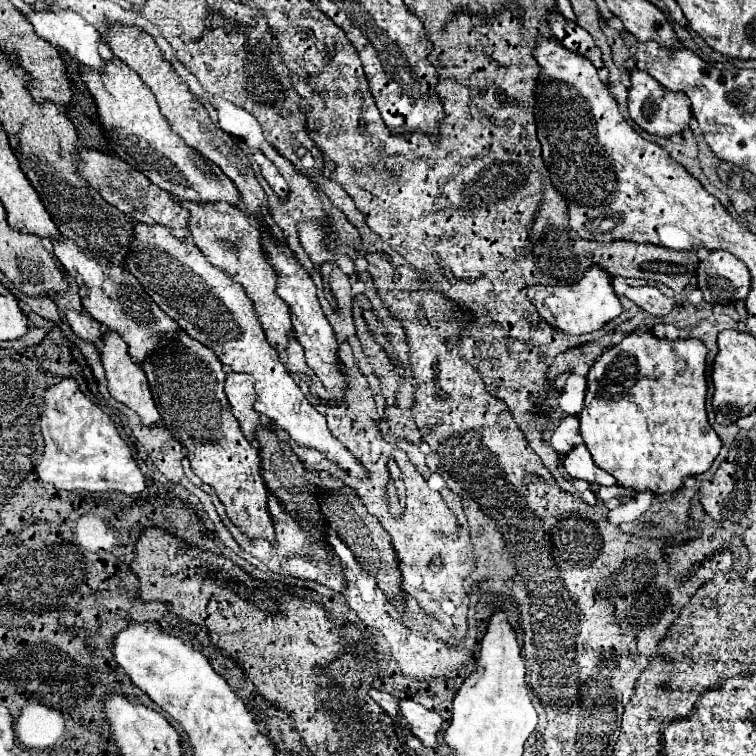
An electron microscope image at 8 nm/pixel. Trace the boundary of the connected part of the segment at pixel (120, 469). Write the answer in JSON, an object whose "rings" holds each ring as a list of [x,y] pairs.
{"rings":[[[64,378],[60,384],[44,392],[46,410],[42,414],[44,454],[36,472],[42,482],[50,482],[62,490],[88,492],[142,492],[146,482],[136,466],[128,444],[120,438],[114,422],[92,400],[88,400],[74,378]]]}

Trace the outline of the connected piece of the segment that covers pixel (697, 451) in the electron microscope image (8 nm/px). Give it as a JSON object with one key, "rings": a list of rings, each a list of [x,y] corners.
{"rings":[[[648,330],[640,334],[626,334],[620,344],[606,348],[594,362],[588,372],[588,390],[580,412],[580,430],[594,462],[616,476],[618,484],[628,484],[636,492],[650,490],[654,494],[672,494],[682,486],[684,476],[706,472],[712,466],[722,440],[706,416],[706,356],[708,348],[702,340],[668,340],[658,338]]]}

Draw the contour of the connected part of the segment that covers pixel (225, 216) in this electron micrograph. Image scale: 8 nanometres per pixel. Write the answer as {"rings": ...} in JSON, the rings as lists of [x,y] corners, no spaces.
{"rings":[[[182,202],[184,208],[190,210],[190,234],[194,238],[194,244],[200,248],[200,252],[206,256],[206,260],[226,272],[234,282],[242,284],[248,298],[254,302],[254,310],[258,314],[258,320],[266,332],[266,338],[272,348],[280,352],[286,352],[288,342],[292,340],[292,324],[290,324],[290,308],[288,304],[276,294],[276,282],[278,274],[270,260],[266,258],[266,252],[262,248],[262,234],[260,230],[250,222],[250,218],[236,206],[230,206],[226,202],[216,204],[196,204],[196,202]]]}

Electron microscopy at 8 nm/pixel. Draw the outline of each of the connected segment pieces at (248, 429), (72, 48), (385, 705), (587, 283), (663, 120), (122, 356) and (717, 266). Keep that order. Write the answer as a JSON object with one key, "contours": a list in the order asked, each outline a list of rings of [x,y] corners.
{"contours":[[[[230,372],[226,376],[226,396],[232,406],[234,416],[238,418],[244,436],[252,442],[258,444],[256,440],[256,428],[260,428],[260,414],[256,414],[254,404],[256,404],[256,390],[254,390],[254,380],[252,376],[244,374],[234,374]]],[[[34,8],[34,16],[26,16],[28,22],[34,26],[34,32],[48,40],[50,44],[54,44],[56,48],[64,50],[70,54],[70,58],[74,58],[80,66],[88,66],[92,70],[102,72],[106,68],[106,62],[102,60],[98,46],[100,46],[100,32],[90,26],[82,16],[76,16],[76,12],[68,12],[68,10],[58,10],[58,8]]],[[[368,690],[368,696],[388,714],[388,716],[392,716],[392,718],[400,718],[400,712],[398,712],[398,708],[396,708],[396,698],[392,696],[392,694],[388,694],[388,692],[382,692],[382,690]]],[[[598,264],[588,266],[586,276],[572,286],[532,286],[528,290],[528,298],[548,324],[568,334],[594,332],[602,328],[606,322],[614,320],[624,310],[618,294],[614,292],[612,276]]],[[[634,68],[630,76],[630,92],[628,92],[628,106],[630,106],[630,116],[636,120],[636,124],[652,134],[658,136],[674,136],[680,134],[690,120],[690,102],[684,92],[672,92],[664,86],[660,86],[648,72]]],[[[108,330],[104,332],[104,340],[102,340],[102,346],[100,346],[100,358],[102,358],[104,370],[106,370],[108,392],[112,394],[112,398],[126,404],[126,406],[130,406],[140,416],[144,426],[162,424],[162,416],[160,416],[160,412],[156,412],[156,404],[152,400],[152,392],[150,392],[148,380],[144,376],[144,370],[138,364],[132,362],[126,342],[120,336],[116,336],[116,332],[108,332]]],[[[712,250],[708,258],[698,264],[698,288],[704,292],[704,300],[708,304],[730,304],[738,300],[746,300],[750,292],[750,272],[744,262],[736,260],[730,252]]]]}

